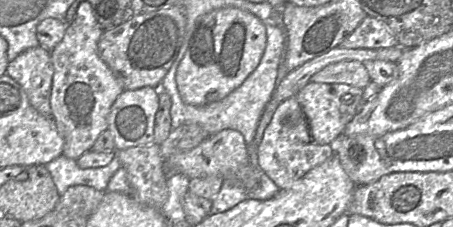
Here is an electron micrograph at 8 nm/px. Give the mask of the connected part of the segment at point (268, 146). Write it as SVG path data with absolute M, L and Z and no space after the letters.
M290 97L277 106L257 148L259 169L280 190L289 188L308 171L322 164L333 154L332 145L320 145L312 141L307 119L296 97Z

